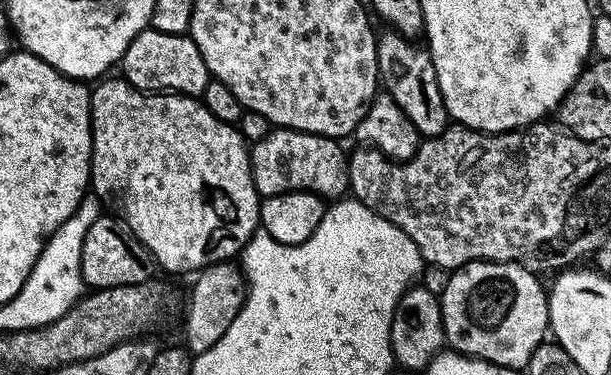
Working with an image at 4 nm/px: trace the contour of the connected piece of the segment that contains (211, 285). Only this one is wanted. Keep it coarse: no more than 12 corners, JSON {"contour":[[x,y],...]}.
{"contour":[[235,262],[195,272],[184,339],[198,356],[224,336],[244,304]]}

